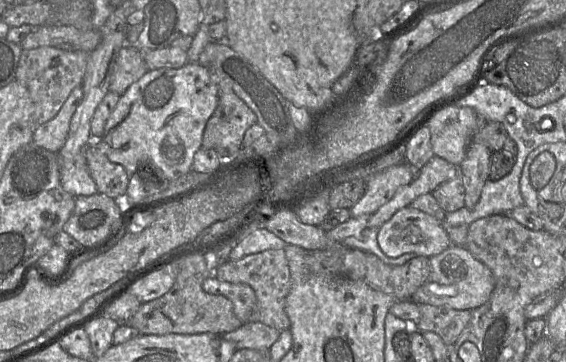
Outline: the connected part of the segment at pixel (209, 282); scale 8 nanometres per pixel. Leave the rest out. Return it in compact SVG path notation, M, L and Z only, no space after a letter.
M212 275L203 281L202 288L207 293L228 298L242 324L259 322L256 294L249 285L222 281Z

